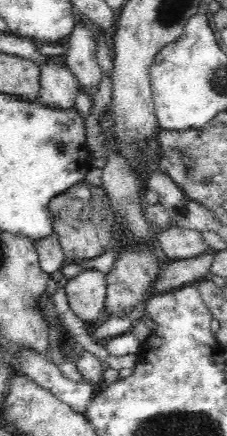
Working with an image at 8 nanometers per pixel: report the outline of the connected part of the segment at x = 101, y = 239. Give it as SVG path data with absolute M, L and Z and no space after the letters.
M78 182L66 192L54 197L49 204L53 221L53 232L58 236L60 246L68 262L76 259L94 259L111 247L114 240L114 211L108 193L100 187L93 187L87 182Z

